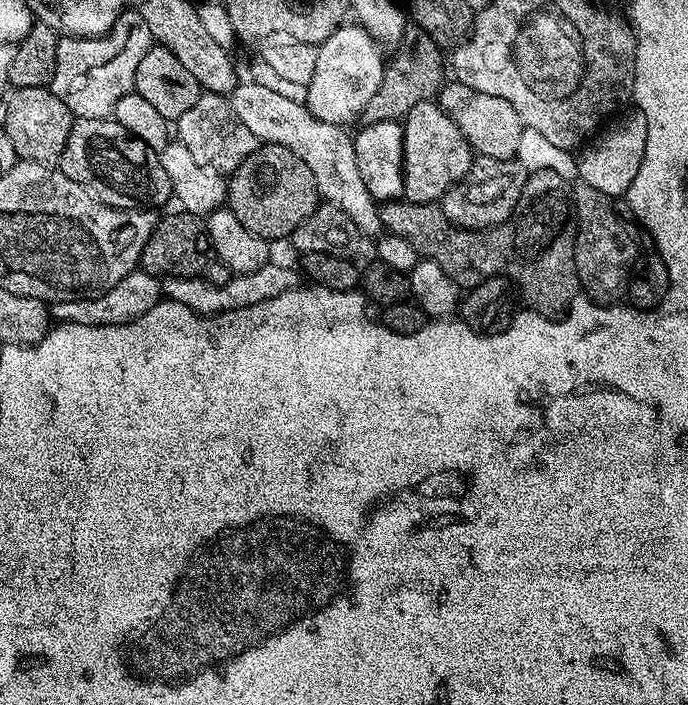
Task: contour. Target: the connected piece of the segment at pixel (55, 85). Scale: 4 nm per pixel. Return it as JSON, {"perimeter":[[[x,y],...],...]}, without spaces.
{"perimeter":[[[136,10],[123,12],[104,36],[65,36],[58,42],[58,62],[50,85],[52,93],[66,102],[73,117],[81,120],[111,117],[118,98],[135,89],[138,62],[146,58],[152,47],[154,41],[148,21]]]}

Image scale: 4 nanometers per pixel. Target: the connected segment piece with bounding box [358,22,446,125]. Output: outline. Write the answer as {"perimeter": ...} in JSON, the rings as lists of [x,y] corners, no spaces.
{"perimeter":[[[411,22],[405,23],[404,34],[400,37],[398,47],[395,49],[396,57],[387,61],[384,77],[378,86],[378,90],[374,94],[374,98],[370,98],[370,102],[366,102],[366,106],[360,112],[358,117],[361,125],[373,124],[374,122],[382,122],[383,120],[399,121],[407,116],[408,111],[414,106],[418,106],[418,102],[433,99],[439,93],[442,85],[445,83],[446,77],[446,56],[442,53],[441,45],[434,42],[434,38],[430,38],[430,34],[426,34],[426,30],[422,30],[422,26]]]}

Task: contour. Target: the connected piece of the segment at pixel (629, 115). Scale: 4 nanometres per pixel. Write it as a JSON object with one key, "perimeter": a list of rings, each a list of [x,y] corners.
{"perimeter":[[[639,110],[631,111],[621,111],[579,149],[580,161],[576,164],[580,171],[579,179],[613,198],[623,197],[627,193],[630,182],[634,182],[634,174],[638,174],[638,166],[642,166],[642,154],[646,150],[646,114]]]}

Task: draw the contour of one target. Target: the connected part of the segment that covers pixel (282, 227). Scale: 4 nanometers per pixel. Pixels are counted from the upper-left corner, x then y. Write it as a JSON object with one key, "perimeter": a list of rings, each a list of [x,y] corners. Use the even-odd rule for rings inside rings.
{"perimeter":[[[261,143],[256,152],[242,162],[242,166],[233,170],[227,185],[226,204],[238,222],[269,242],[280,240],[283,236],[284,239],[291,237],[292,231],[314,214],[322,200],[316,189],[314,174],[310,174],[310,166],[281,144]]]}

